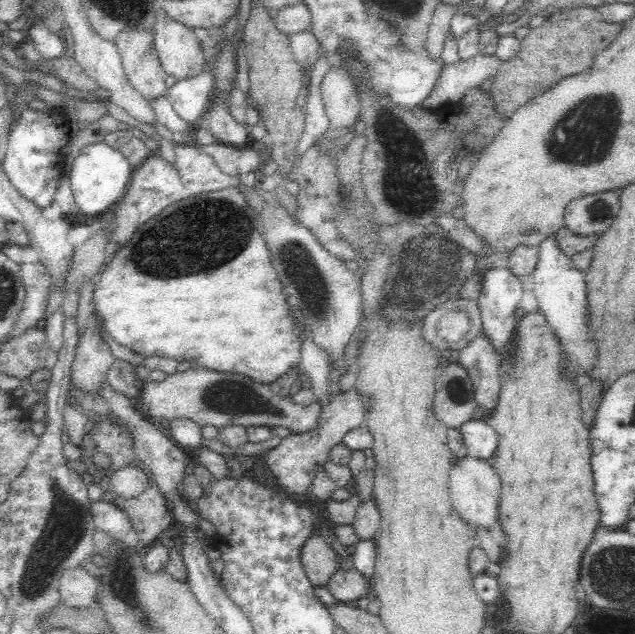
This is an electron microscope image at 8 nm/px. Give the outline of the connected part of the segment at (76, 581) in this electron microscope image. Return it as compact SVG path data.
M80 567L66 571L60 578L60 595L63 604L74 609L88 609L99 599L99 577Z

